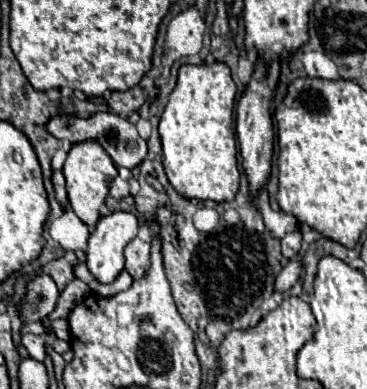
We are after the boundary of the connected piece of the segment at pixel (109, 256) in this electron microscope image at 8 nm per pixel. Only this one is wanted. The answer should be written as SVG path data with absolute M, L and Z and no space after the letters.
M132 212L102 216L90 234L86 264L98 282L112 282L124 268L124 248L138 236L138 218Z

